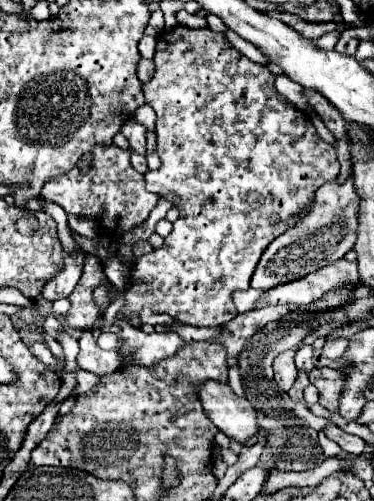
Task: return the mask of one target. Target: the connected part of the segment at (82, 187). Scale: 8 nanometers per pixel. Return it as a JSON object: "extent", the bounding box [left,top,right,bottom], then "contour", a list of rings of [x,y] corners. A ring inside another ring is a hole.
{"extent":[41,144,161,238],"contour":[[[111,144],[111,146],[95,146],[91,154],[93,160],[87,172],[83,172],[79,166],[71,168],[67,174],[53,178],[51,182],[45,182],[41,196],[45,200],[57,202],[59,206],[63,206],[63,210],[71,214],[95,218],[99,228],[107,230],[113,238],[117,238],[117,230],[127,232],[129,228],[143,224],[149,212],[159,204],[161,196],[145,190],[145,178],[131,166],[129,150],[121,150]],[[107,220],[115,224],[115,228],[107,228]]]}

